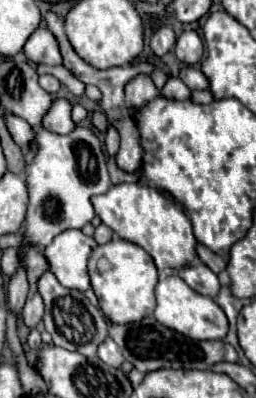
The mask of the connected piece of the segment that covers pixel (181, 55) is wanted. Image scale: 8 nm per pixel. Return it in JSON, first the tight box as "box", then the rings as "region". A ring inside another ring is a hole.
{"box":[175,30,203,66],"region":[[[193,30],[183,32],[183,34],[177,38],[175,56],[177,56],[183,64],[187,64],[187,66],[199,64],[201,58],[203,58],[203,42],[201,42],[199,34],[193,32]]]}

